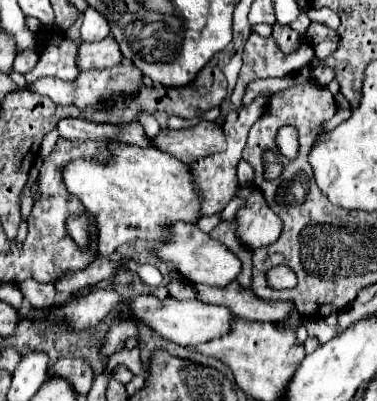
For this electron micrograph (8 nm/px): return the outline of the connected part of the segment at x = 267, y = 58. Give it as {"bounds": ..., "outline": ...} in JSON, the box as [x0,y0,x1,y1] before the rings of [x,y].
{"bounds":[231,31,313,107],"outline":[[[253,31],[243,49],[243,67],[239,71],[239,81],[231,93],[231,103],[235,107],[243,107],[245,87],[251,81],[265,79],[265,77],[283,77],[291,71],[297,71],[309,65],[311,55],[313,51],[309,45],[301,45],[297,53],[285,55],[279,51],[273,37],[265,39]]]}

